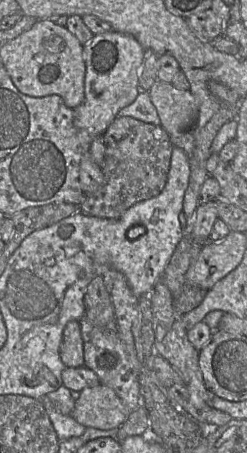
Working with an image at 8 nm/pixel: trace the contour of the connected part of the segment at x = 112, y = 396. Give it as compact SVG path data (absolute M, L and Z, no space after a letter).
M99 383L80 391L70 416L85 427L110 430L118 429L129 413L115 391Z

